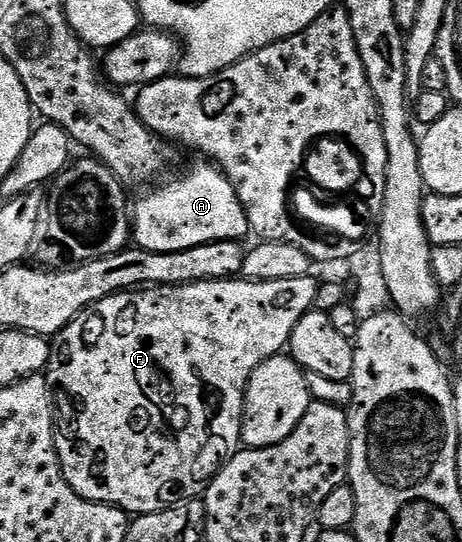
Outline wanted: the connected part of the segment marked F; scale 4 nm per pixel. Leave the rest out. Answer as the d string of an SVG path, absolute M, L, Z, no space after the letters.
M314 275L302 276L301 278L285 278L284 280L274 280L273 282L257 282L256 280L244 280L242 278L232 278L229 280L206 280L205 282L195 282L193 284L164 284L162 286L148 286L142 290L132 290L129 292L118 292L117 294L97 302L92 308L88 308L82 316L79 316L70 324L61 329L58 336L53 340L53 351L51 363L49 365L49 380L56 393L64 392L63 401L57 404L57 431L55 433L55 445L59 451L59 461L63 467L63 479L73 486L73 490L82 500L92 500L94 504L111 504L115 508L121 508L128 514L142 514L145 512L160 512L166 508L173 508L176 504L181 504L189 500L202 497L212 478L221 471L224 464L240 451L243 438L243 399L247 393L247 384L251 380L251 375L269 358L280 355L290 345L293 326L305 313L312 311L315 307L315 299L318 296L320 281Z

